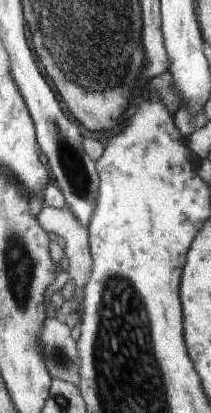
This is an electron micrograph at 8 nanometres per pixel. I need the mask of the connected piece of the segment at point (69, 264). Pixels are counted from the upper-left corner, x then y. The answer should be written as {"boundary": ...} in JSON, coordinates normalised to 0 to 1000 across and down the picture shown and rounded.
{"boundary":[[[218,494],[171,523],[171,542],[180,552],[204,552],[209,562],[227,567],[256,562],[313,586],[299,605],[303,644],[322,656],[322,673],[355,690],[351,717],[379,736],[374,760],[365,760],[370,782],[336,799],[341,818],[365,826],[384,809],[379,763],[398,746],[398,688],[441,646],[417,586],[422,557],[360,533],[360,523],[341,523],[332,504],[313,496],[261,506]]]}

